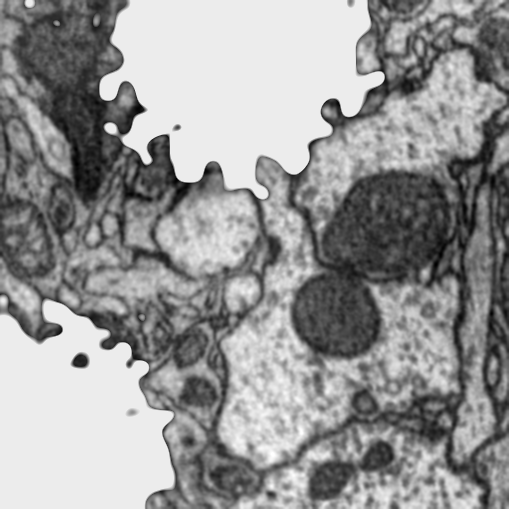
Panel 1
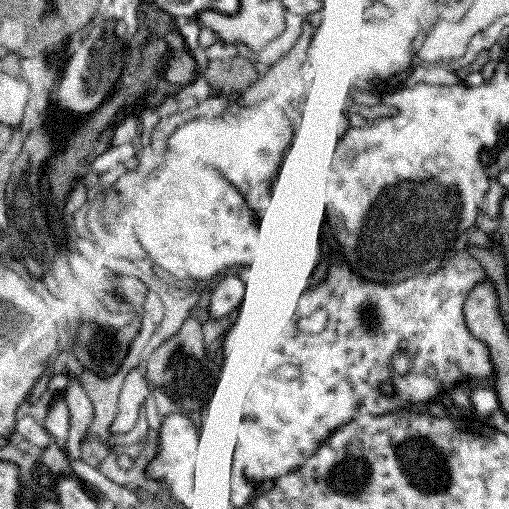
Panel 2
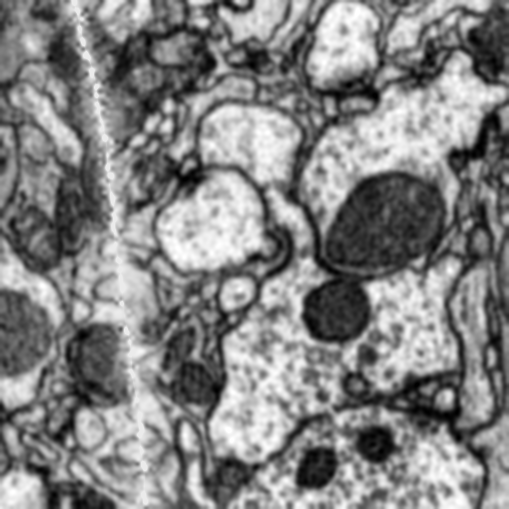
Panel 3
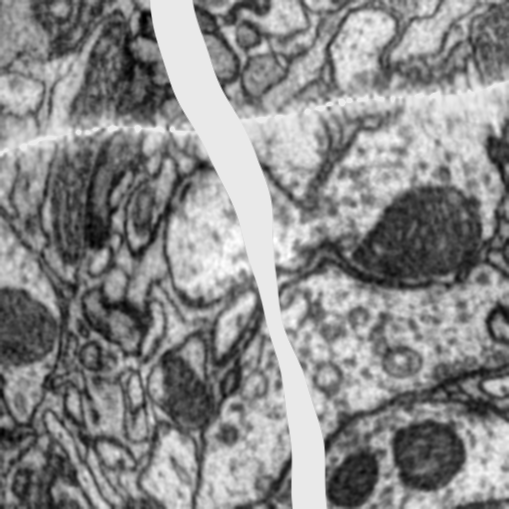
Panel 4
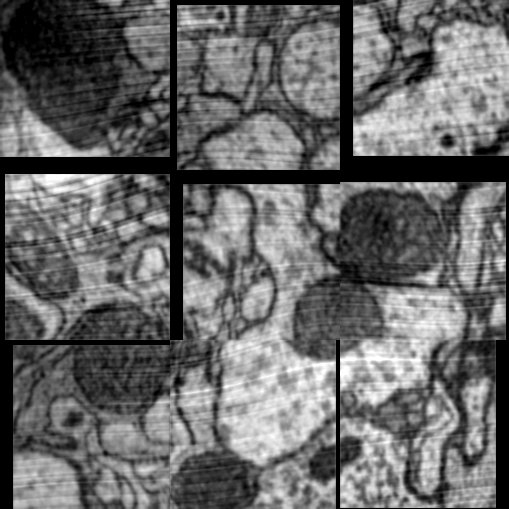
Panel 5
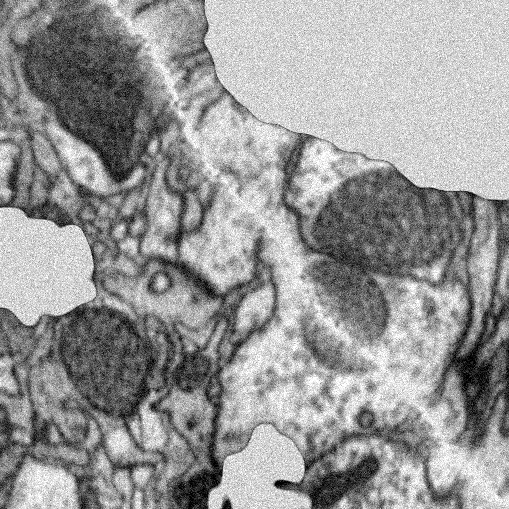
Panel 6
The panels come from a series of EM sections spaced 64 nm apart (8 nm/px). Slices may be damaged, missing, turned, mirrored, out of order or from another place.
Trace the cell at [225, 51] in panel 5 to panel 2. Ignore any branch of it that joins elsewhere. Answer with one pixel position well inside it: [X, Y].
[263, 18]

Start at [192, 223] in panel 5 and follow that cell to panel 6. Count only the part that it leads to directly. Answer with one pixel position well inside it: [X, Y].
[192, 215]

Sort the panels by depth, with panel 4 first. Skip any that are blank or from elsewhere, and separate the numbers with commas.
4, 2, 3, 1, 6, 5

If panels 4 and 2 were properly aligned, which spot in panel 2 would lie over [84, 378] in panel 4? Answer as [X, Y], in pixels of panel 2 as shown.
[77, 374]

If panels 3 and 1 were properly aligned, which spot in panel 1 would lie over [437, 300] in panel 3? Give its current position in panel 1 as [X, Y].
[441, 321]

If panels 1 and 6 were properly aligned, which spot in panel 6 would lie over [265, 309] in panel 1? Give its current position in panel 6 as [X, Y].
[280, 323]

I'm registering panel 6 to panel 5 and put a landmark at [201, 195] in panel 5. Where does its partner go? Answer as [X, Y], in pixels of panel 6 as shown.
[207, 201]

